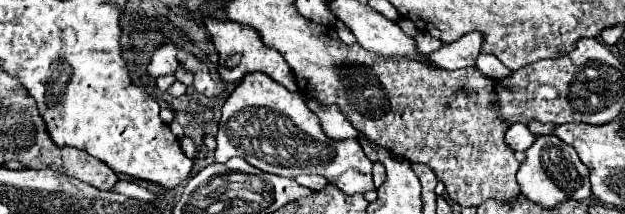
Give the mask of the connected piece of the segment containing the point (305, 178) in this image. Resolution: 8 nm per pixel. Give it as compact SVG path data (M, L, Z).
M299 175L295 181L297 181L299 185L305 185L305 187L311 189L311 191L319 191L321 187L327 185L327 179L325 179L325 177L317 177L317 175Z

